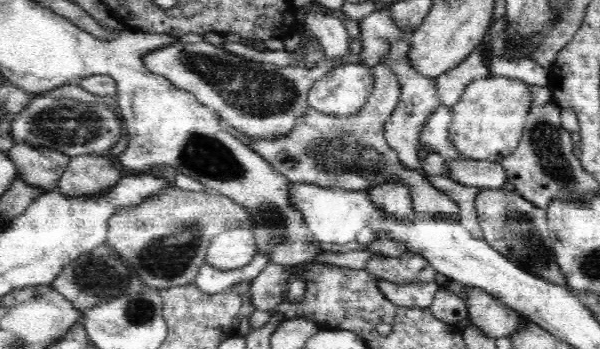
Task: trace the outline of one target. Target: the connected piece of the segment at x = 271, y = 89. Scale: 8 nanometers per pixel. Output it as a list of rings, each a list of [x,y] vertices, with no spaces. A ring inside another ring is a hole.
[[[201,42],[163,46],[143,56],[147,70],[168,78],[178,89],[189,91],[205,106],[212,108],[225,123],[249,140],[271,140],[289,135],[304,115],[308,114],[310,88],[336,66],[360,62],[360,54],[344,57],[334,64],[324,61],[313,68],[275,67],[253,63],[249,59],[229,55],[223,46]]]

